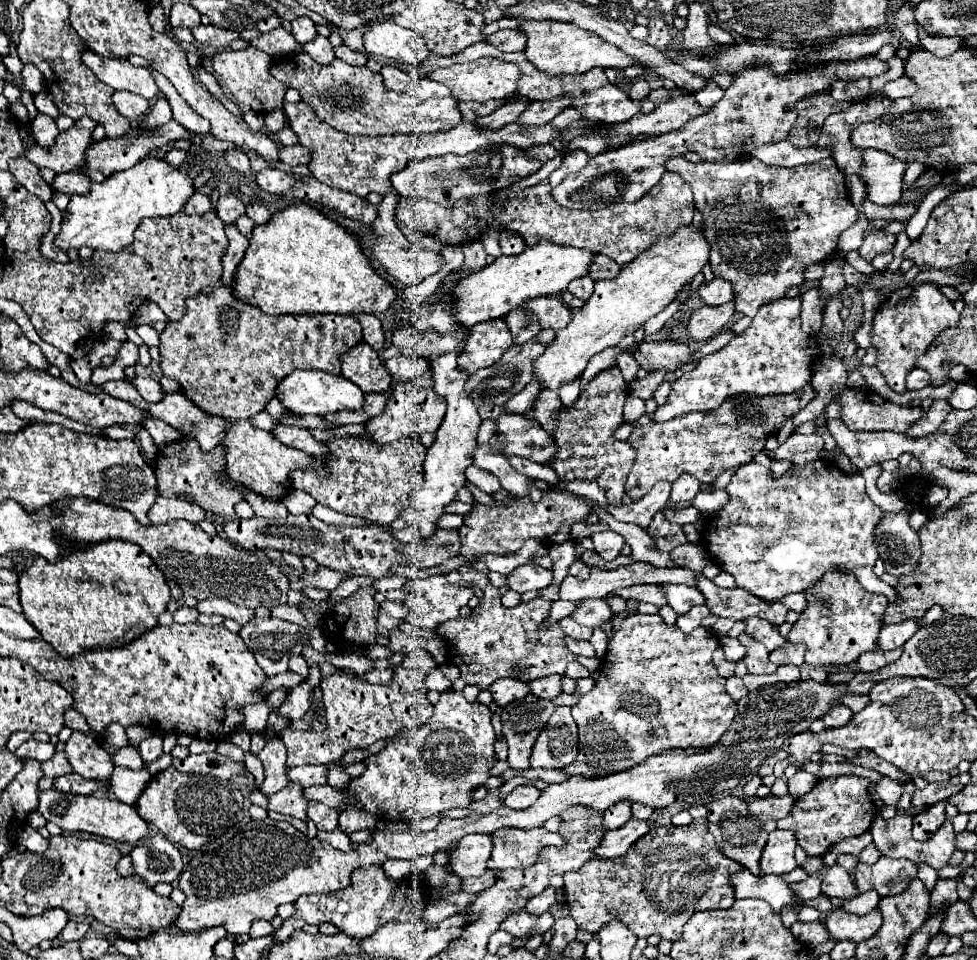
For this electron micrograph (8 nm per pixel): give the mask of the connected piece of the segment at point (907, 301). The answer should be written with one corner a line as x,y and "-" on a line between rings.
935,283
907,285
895,293
891,293
875,311
871,343
877,349
877,369
885,377
885,383
897,391
905,391
905,375
915,367
915,357
923,353
931,341
947,327
955,327
959,323
959,313
953,303
939,291

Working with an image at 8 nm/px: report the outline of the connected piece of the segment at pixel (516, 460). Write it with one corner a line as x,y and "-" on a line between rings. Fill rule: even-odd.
511,456
508,460
518,473
526,475
529,478
544,480
552,485
558,485
561,482
555,471
548,466
542,466
517,456

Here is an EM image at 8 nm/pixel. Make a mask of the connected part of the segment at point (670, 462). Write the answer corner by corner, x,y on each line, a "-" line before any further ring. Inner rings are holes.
811,385
787,395
731,397
727,405
709,413
685,413
671,421
635,427
629,443
635,447
637,457
627,479
627,493
635,501
649,493
657,481
673,483
681,473
691,473
701,483
713,483
725,469
749,463
753,455
763,449
767,433
777,433
783,421
799,413
813,397
815,391

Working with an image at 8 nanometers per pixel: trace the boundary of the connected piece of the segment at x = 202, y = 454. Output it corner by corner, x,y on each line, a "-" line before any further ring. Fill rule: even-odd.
183,437
175,443
167,443
159,447
155,457
155,479
157,479
157,495
163,497
191,497
199,507
207,513
221,515
225,519
235,519
233,507
245,499
243,485
235,483
227,475
227,461
225,461
225,447
217,445
211,451
203,451
193,437

